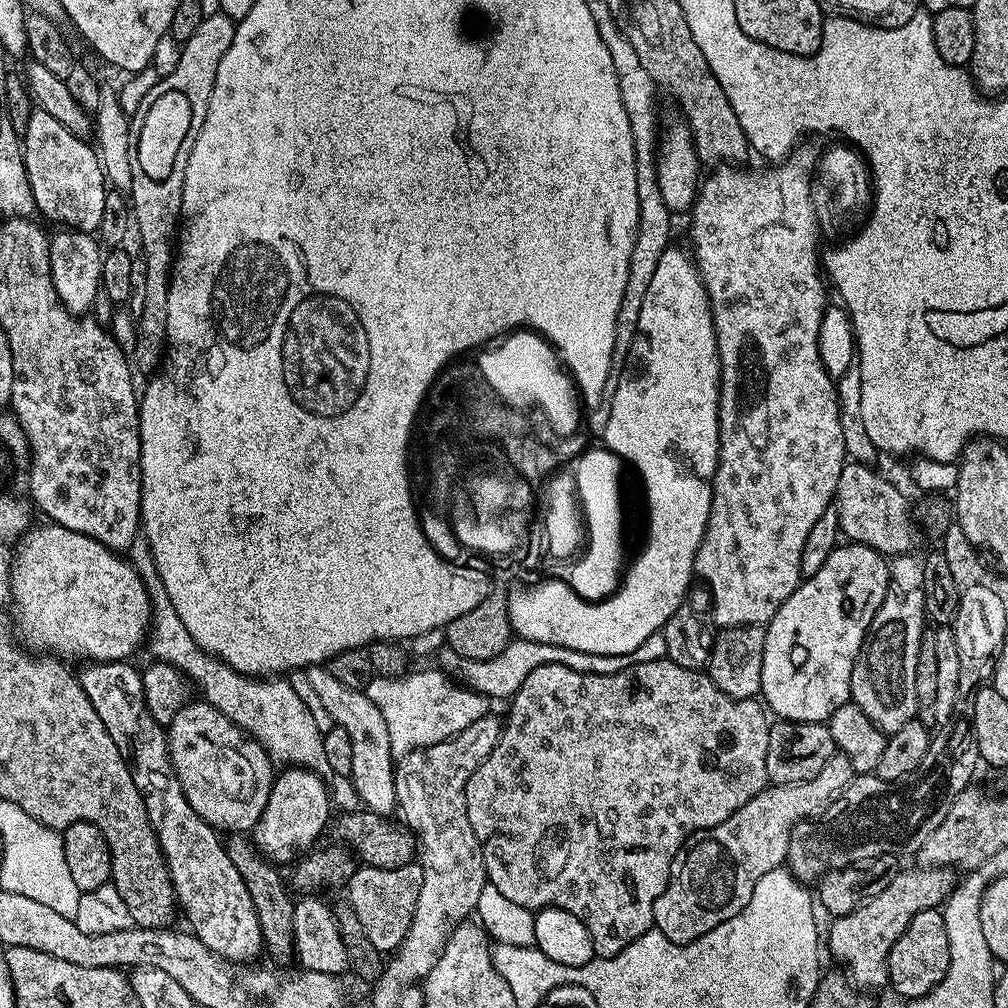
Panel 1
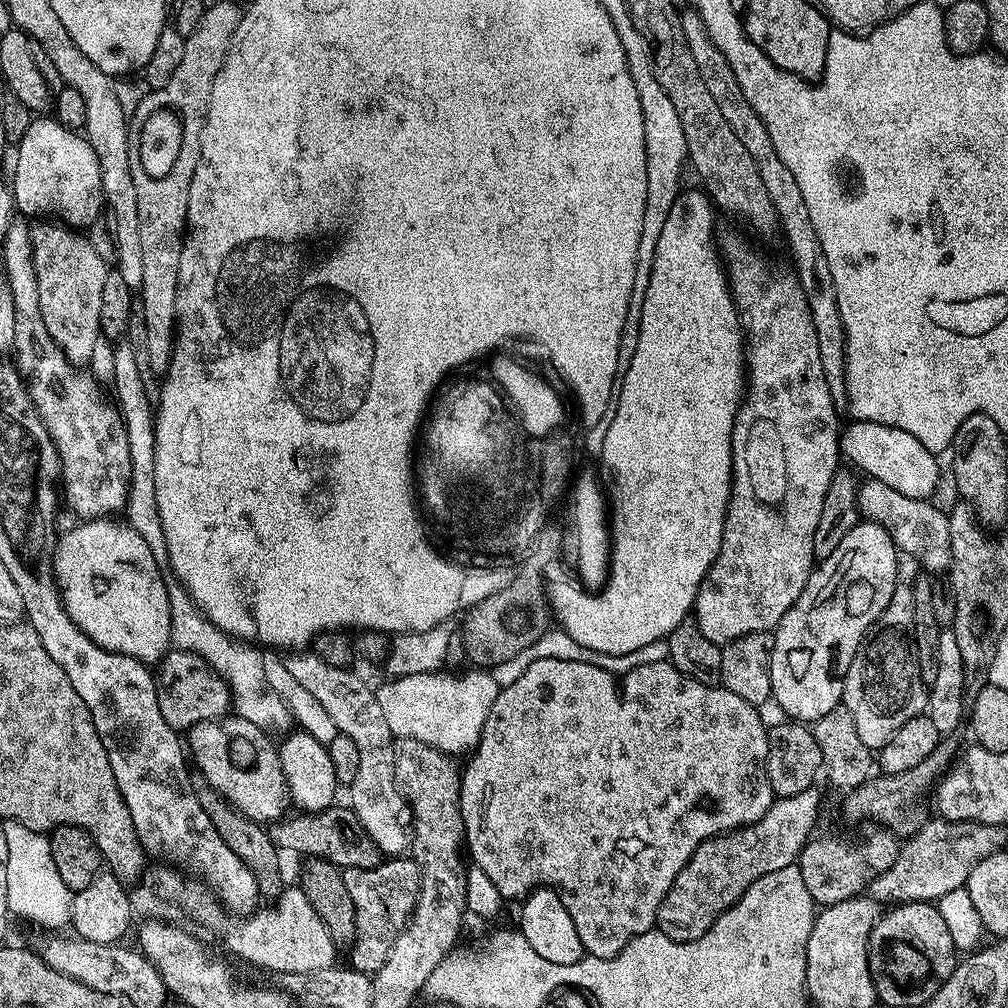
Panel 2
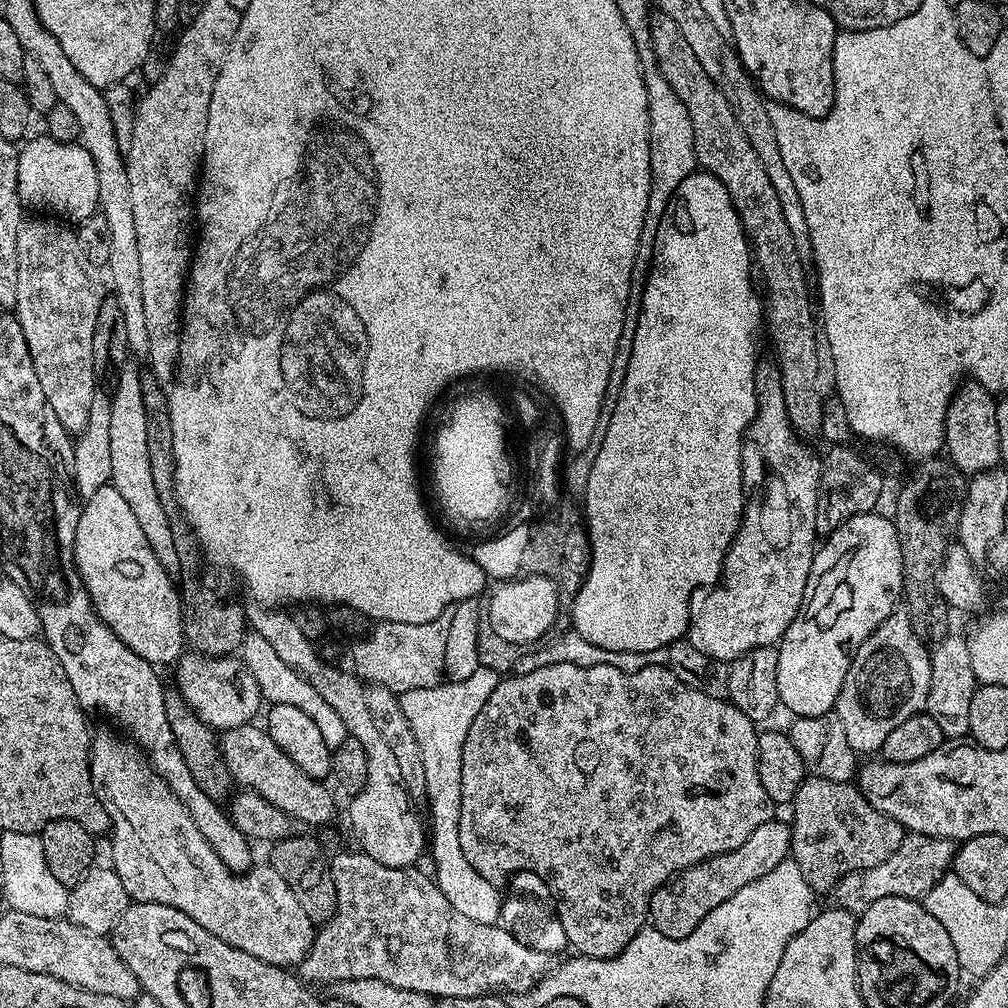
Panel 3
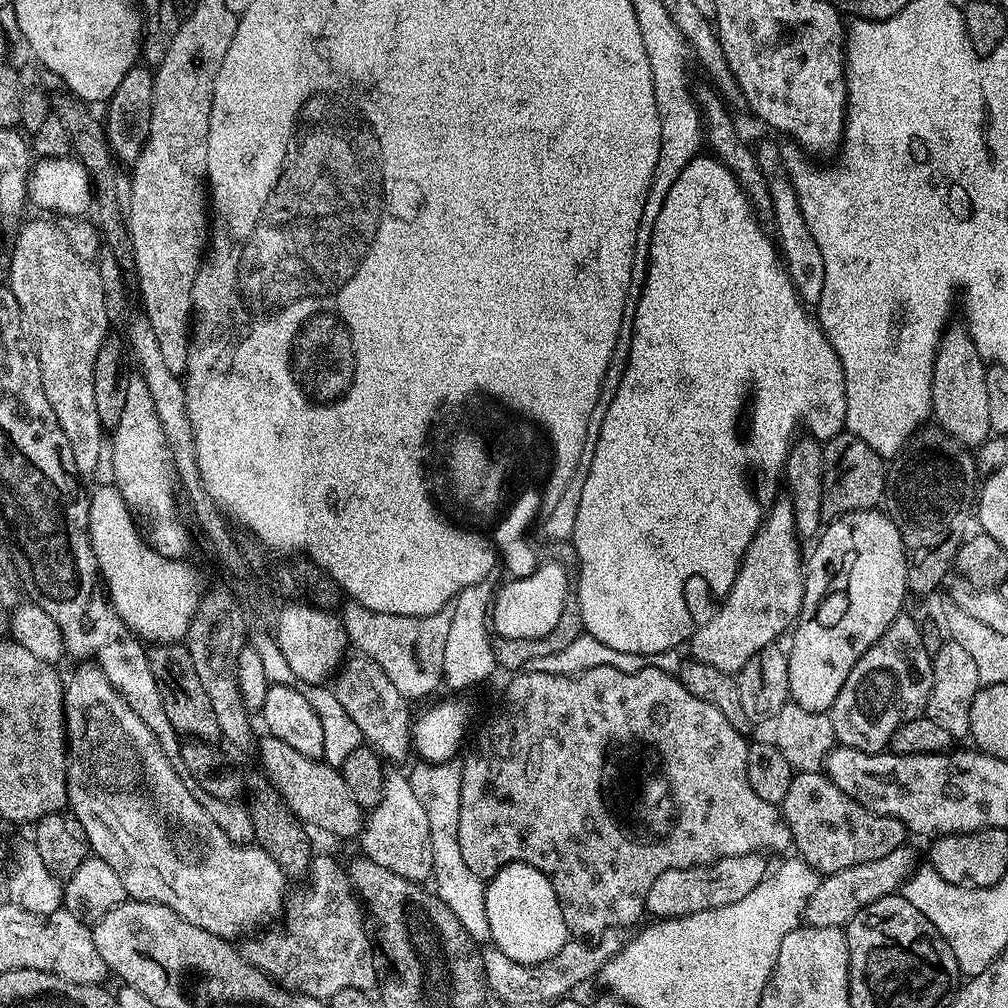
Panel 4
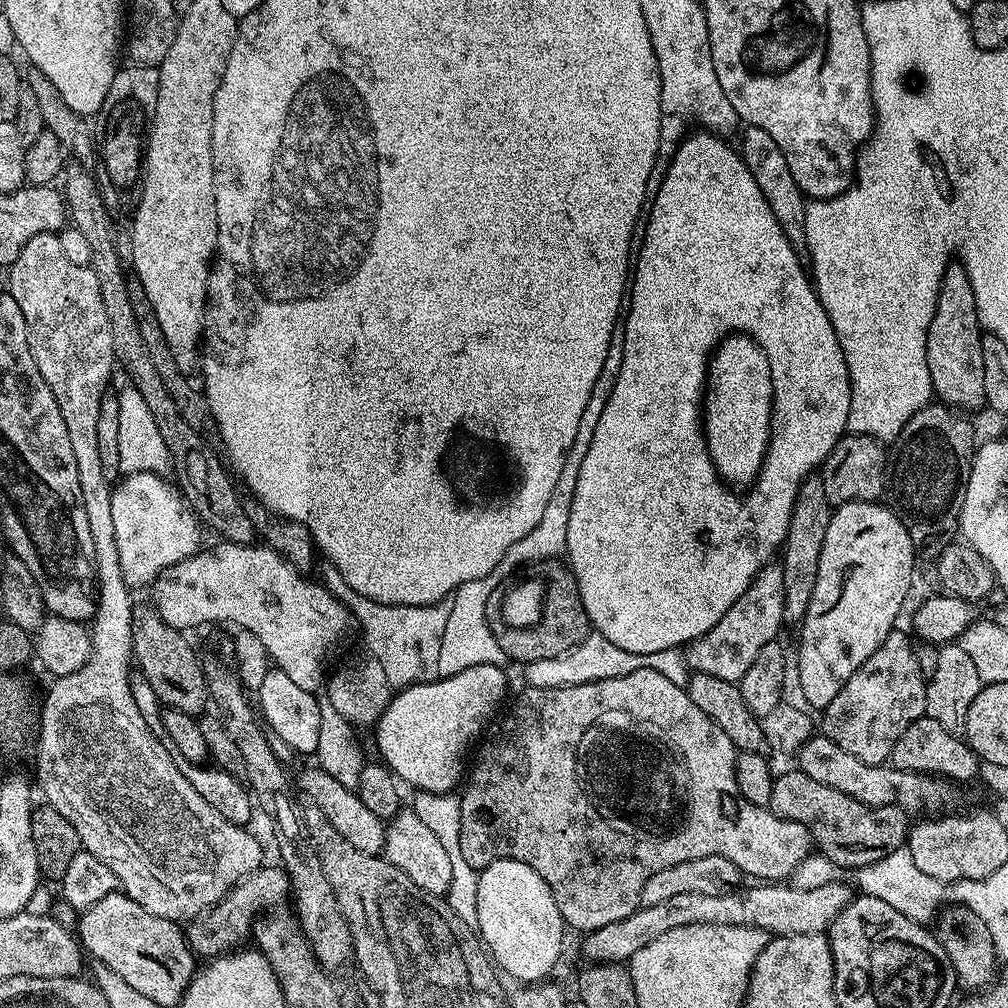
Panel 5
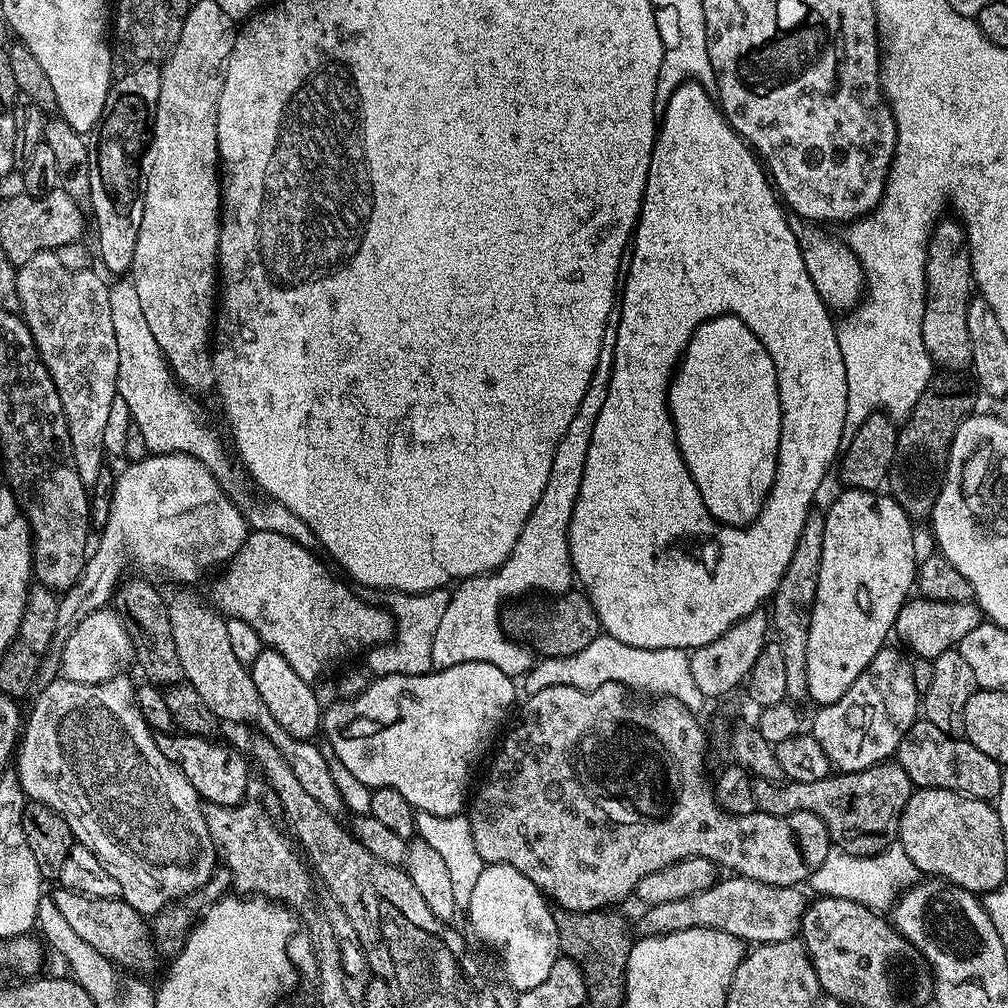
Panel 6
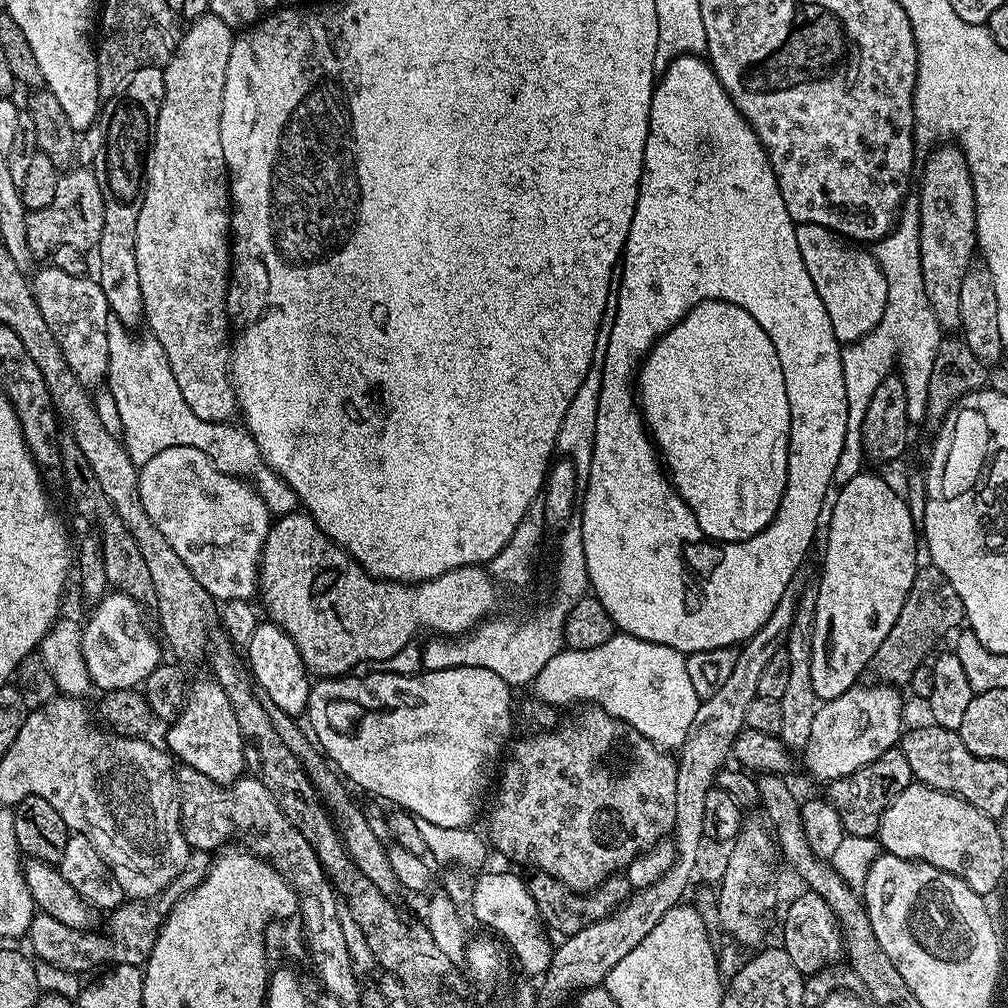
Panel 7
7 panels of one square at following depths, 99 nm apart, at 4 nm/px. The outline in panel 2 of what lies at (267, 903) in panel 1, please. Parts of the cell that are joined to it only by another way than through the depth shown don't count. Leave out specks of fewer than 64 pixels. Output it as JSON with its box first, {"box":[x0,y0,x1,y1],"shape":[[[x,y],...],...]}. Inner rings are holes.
{"box":[190,775,282,898],"shape":[[[193,775],[190,787],[198,798],[198,806],[202,806],[202,810],[206,810],[210,822],[214,822],[214,830],[218,830],[218,838],[222,838],[222,842],[226,842],[226,846],[230,846],[230,850],[234,850],[234,854],[238,854],[238,858],[242,858],[242,862],[246,862],[246,866],[250,866],[260,887],[261,897],[275,898],[279,896],[282,891],[282,883],[280,884],[281,853],[274,846],[272,839],[268,837],[267,827],[263,824],[255,824],[234,806],[230,806],[230,802],[226,802],[226,798],[222,798],[222,794],[218,794],[218,790],[211,788],[204,776]]]}

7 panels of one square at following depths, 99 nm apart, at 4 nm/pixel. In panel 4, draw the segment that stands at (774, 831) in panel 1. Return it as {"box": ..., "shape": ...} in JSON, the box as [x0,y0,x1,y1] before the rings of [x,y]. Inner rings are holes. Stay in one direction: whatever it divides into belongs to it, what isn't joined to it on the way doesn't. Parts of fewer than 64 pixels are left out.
{"box":[646,852,770,920],"shape":[[[759,852],[738,854],[716,860],[712,864],[701,864],[698,868],[671,868],[666,874],[654,878],[650,894],[646,894],[646,912],[652,918],[673,920],[675,916],[698,914],[702,910],[714,910],[730,902],[738,902],[758,886],[770,871],[765,857]]]}

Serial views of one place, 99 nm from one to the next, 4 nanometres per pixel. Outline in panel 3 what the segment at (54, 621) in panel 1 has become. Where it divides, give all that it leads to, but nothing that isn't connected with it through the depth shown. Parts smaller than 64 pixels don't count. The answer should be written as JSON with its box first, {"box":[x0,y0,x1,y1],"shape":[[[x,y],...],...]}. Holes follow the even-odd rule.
{"box":[76,482,186,666],"shape":[[[111,482],[104,484],[92,498],[83,501],[76,531],[76,569],[88,588],[98,618],[102,618],[102,622],[106,622],[106,626],[110,626],[110,630],[126,642],[138,658],[153,666],[176,664],[186,648],[182,593],[177,581],[162,570],[162,562],[154,558],[154,550],[150,550],[150,542],[146,542],[146,534],[142,534],[142,526],[138,526],[138,518],[134,518],[126,498],[118,494]]]}

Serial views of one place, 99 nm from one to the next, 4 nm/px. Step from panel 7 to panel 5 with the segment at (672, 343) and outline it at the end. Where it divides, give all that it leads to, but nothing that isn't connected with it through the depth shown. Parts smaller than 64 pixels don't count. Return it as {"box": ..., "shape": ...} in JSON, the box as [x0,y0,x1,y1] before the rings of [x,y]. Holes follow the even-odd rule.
{"box":[702,334,772,486],"shape":[[[733,334],[721,340],[708,365],[706,399],[702,404],[704,438],[708,442],[708,453],[714,462],[720,479],[729,485],[748,486],[760,475],[764,457],[770,451],[772,434],[772,371],[766,354],[748,336]]]}

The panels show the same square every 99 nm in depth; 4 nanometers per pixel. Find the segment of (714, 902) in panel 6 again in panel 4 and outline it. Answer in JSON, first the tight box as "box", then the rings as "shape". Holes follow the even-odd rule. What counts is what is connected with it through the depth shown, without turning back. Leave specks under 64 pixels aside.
{"box":[482,846,918,1005],"shape":[[[908,846],[890,850],[886,858],[878,858],[874,862],[866,862],[862,866],[850,866],[846,870],[829,872],[821,879],[818,890],[810,894],[804,906],[803,919],[813,928],[834,926],[844,928],[870,902],[878,902],[878,898],[893,895],[912,875],[918,861]],[[611,928],[609,932],[602,933],[595,942],[589,942],[584,938],[569,938],[560,950],[553,957],[546,958],[541,964],[519,964],[512,958],[508,958],[495,946],[489,947],[488,953],[482,956],[482,971],[484,979],[487,980],[489,988],[499,1000],[503,1000],[505,1005],[512,1004],[548,1004],[565,999],[575,990],[579,984],[584,984],[588,979],[599,977],[604,964],[610,958],[614,958],[619,954],[620,949],[626,943],[626,936],[619,928]]]}

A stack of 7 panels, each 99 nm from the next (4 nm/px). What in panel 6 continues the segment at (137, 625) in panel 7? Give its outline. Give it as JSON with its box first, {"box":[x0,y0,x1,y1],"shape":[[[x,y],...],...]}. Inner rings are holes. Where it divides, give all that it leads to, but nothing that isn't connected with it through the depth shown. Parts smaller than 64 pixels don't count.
{"box":[61,607,134,684],"shape":[[[111,607],[99,608],[97,612],[91,612],[86,618],[82,618],[82,622],[78,622],[78,626],[73,632],[67,633],[62,640],[62,656],[61,668],[63,679],[73,680],[74,682],[86,682],[87,684],[97,684],[98,682],[106,682],[113,680],[125,671],[128,660],[133,659],[134,651],[132,649],[132,634],[129,625],[122,619],[119,611],[112,612]]]}

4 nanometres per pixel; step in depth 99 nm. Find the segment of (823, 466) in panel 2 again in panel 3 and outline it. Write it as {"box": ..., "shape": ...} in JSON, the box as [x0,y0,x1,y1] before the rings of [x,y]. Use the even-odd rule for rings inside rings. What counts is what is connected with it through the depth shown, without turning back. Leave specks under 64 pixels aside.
{"box":[686,367,822,662],"shape":[[[757,367],[756,370],[756,417],[752,420],[752,425],[748,427],[747,435],[754,443],[760,447],[760,452],[764,455],[764,460],[768,463],[768,468],[772,471],[772,481],[764,488],[764,497],[757,504],[749,503],[744,510],[744,519],[740,521],[740,529],[736,532],[736,537],[732,540],[732,545],[728,548],[728,553],[724,559],[724,570],[720,573],[718,583],[707,593],[708,597],[700,604],[700,609],[695,609],[694,615],[691,617],[688,625],[686,638],[698,650],[702,650],[702,654],[706,654],[712,660],[722,660],[731,662],[738,659],[742,654],[746,654],[750,650],[754,650],[758,646],[776,646],[779,645],[780,639],[786,634],[786,630],[790,626],[790,622],[794,622],[794,618],[800,613],[804,607],[806,599],[804,591],[808,585],[808,575],[812,569],[812,563],[816,557],[816,549],[818,547],[818,537],[816,535],[816,515],[818,514],[818,494],[820,493],[820,466],[822,463],[821,453],[812,449],[811,443],[805,442],[797,436],[792,429],[792,423],[788,417],[786,410],[786,402],[784,401],[784,387],[780,385],[780,374],[775,367],[764,368]]]}

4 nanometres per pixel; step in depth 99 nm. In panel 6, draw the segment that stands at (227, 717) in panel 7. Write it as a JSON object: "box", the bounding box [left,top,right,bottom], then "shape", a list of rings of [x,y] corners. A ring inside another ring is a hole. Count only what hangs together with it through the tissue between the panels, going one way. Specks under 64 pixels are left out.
{"box":[156,734,249,806],"shape":[[[160,734],[160,735],[156,736],[156,741],[158,742],[158,750],[162,750],[162,754],[166,754],[166,758],[170,758],[170,762],[174,762],[176,765],[178,765],[178,767],[182,770],[182,774],[186,774],[186,778],[190,782],[190,786],[194,786],[194,790],[200,796],[201,801],[207,802],[208,804],[217,804],[218,806],[234,806],[235,804],[245,803],[245,800],[246,800],[247,796],[244,796],[244,795],[246,795],[247,792],[248,792],[248,764],[249,764],[249,761],[246,759],[246,756],[245,756],[246,761],[244,761],[244,756],[243,756],[242,753],[239,752],[238,749],[231,748],[231,746],[228,745],[228,744],[219,744],[219,742],[216,741],[216,738],[209,738],[209,737],[206,737],[206,736],[189,736],[187,734],[175,734],[176,736],[168,736],[168,735],[172,735],[172,734]]]}

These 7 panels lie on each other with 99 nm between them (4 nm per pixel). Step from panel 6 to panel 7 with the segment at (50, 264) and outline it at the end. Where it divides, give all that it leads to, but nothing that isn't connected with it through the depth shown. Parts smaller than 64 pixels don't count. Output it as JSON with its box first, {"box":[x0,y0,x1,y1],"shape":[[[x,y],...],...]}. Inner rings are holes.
{"box":[30,266,110,390],"shape":[[[45,266],[40,273],[38,272],[31,277],[30,283],[34,298],[38,302],[38,310],[42,310],[46,326],[50,326],[50,334],[58,338],[58,346],[62,346],[62,354],[78,382],[82,382],[82,386],[89,390],[95,390],[99,384],[101,387],[108,379],[110,358],[108,345],[110,313],[106,294],[102,294],[102,286],[88,274],[75,276],[66,274],[66,270],[58,270],[51,266]]]}

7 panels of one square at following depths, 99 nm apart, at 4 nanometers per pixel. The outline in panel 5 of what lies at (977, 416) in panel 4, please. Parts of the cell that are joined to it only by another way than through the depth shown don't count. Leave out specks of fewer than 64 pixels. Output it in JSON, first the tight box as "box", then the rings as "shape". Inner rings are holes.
{"box":[926,263,985,410],"shape":[[[949,263],[948,269],[942,274],[934,318],[926,334],[928,369],[935,399],[957,410],[985,407],[982,308],[981,305],[980,308],[976,305],[976,288],[972,285],[972,280],[973,273],[966,271],[963,264]]]}

